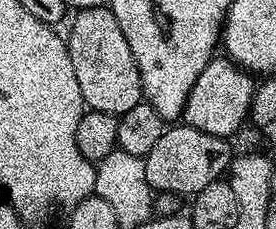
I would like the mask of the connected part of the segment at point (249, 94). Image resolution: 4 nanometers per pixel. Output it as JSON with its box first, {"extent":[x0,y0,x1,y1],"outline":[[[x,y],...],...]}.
{"extent":[182,55,257,138],"outline":[[[223,55],[211,58],[210,63],[197,75],[197,83],[189,91],[189,99],[183,108],[182,120],[188,125],[197,127],[209,135],[234,138],[234,133],[248,120],[251,111],[251,100],[257,88],[252,74],[239,68],[234,61]]]}

